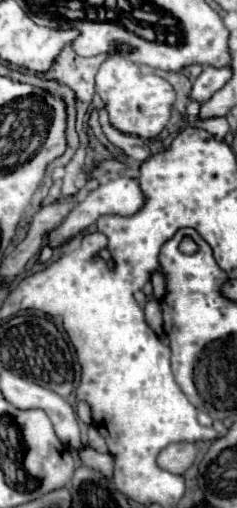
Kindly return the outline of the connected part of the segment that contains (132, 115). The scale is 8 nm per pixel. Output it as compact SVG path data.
M110 53L96 73L96 91L102 97L110 123L122 133L134 133L142 139L154 139L160 135L164 125L170 119L170 109L174 103L174 89L170 83L154 75L152 71L142 69L140 65L130 63L120 53Z

